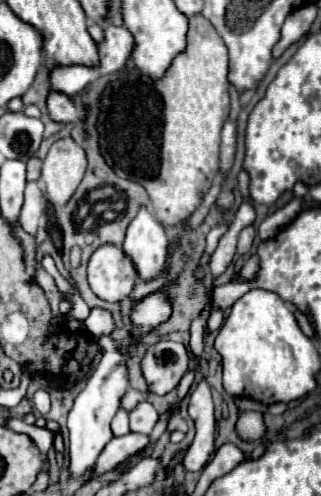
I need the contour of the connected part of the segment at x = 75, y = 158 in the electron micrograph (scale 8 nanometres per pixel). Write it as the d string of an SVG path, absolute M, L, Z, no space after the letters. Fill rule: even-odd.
M71 137L55 141L41 171L41 179L45 181L45 199L53 207L63 207L81 183L85 169L85 151Z

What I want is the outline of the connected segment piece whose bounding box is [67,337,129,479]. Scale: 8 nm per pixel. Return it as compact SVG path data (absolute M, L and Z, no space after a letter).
M95 337L99 343L99 349L103 351L101 363L93 371L93 375L87 379L85 389L77 395L75 405L67 417L67 429L69 429L69 477L79 479L87 471L91 471L97 463L97 457L105 449L105 445L113 439L111 433L111 419L115 417L121 397L129 389L127 383L127 371L125 371L125 357L117 349L115 341L111 337Z

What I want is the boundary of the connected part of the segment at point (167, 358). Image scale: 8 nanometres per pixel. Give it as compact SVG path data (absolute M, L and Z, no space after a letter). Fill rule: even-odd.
M159 341L155 345L149 345L145 351L145 357L141 361L143 379L149 387L149 391L155 395L165 395L165 393L173 391L179 385L179 379L185 375L187 369L189 369L189 353L183 343L173 343L173 341Z

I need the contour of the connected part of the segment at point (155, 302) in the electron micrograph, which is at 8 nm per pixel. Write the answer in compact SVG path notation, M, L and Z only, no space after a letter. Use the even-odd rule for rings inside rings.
M157 291L157 293L151 293L147 295L135 309L133 309L133 323L137 325L133 335L139 337L141 333L145 331L151 331L153 327L157 327L159 323L167 321L171 315L171 305L167 301L167 297Z

